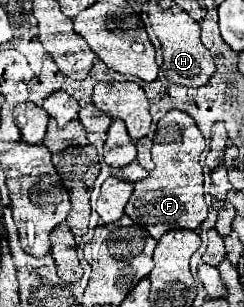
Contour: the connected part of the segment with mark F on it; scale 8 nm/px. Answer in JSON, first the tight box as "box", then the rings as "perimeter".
{"box":[125,111,207,241],"perimeter":[[[175,111],[175,119],[163,117],[157,123],[151,149],[155,169],[149,173],[149,177],[135,183],[135,191],[125,207],[125,213],[137,221],[137,225],[145,225],[145,229],[157,241],[167,231],[197,229],[205,221],[207,205],[203,199],[203,169],[199,165],[199,155],[203,149],[205,137],[187,113]]]}

